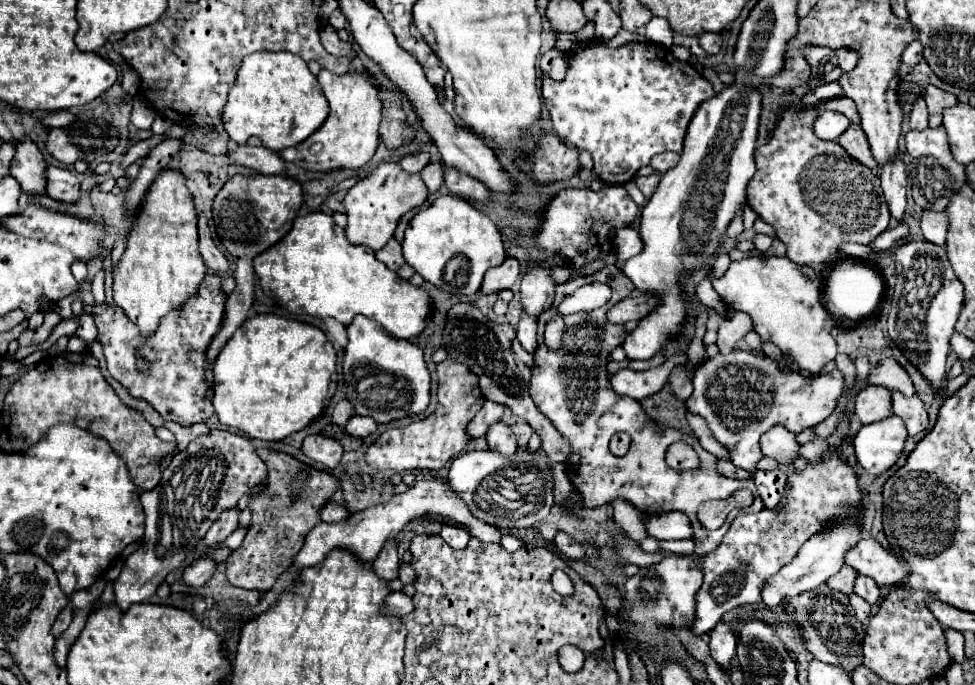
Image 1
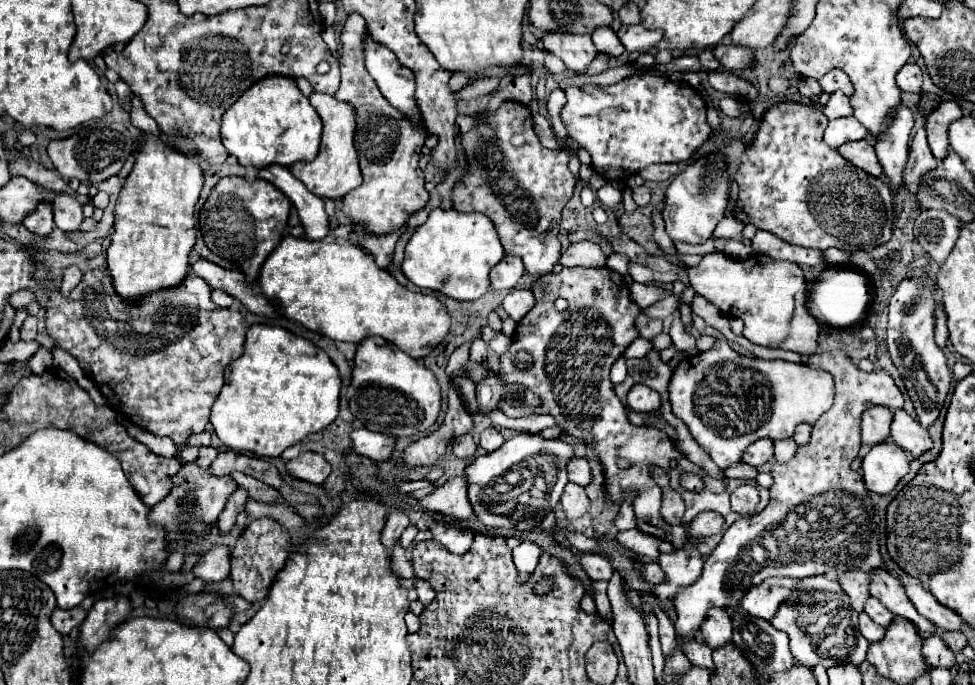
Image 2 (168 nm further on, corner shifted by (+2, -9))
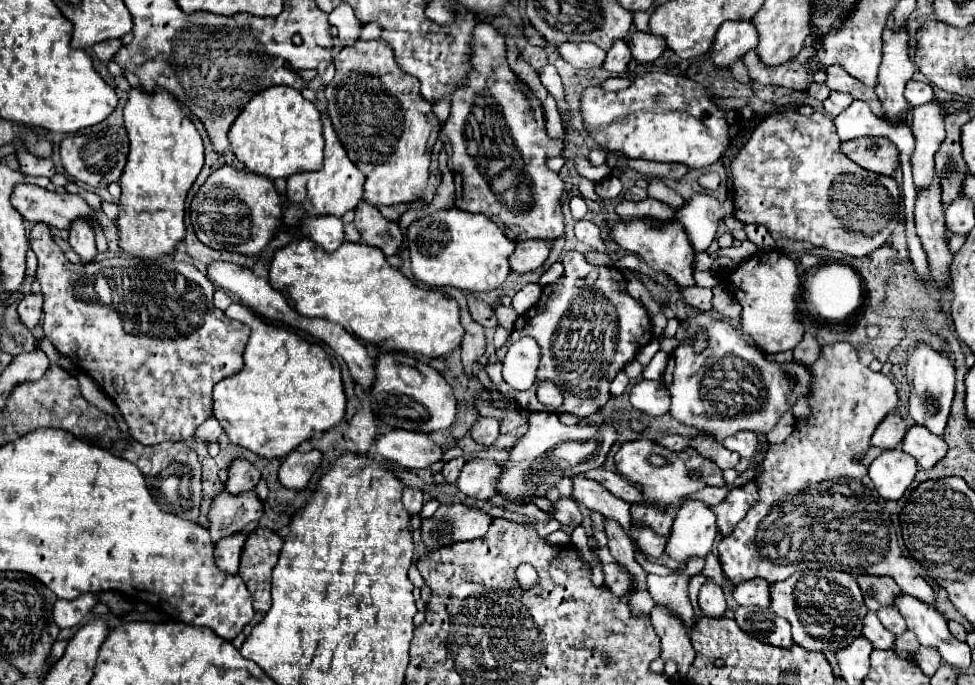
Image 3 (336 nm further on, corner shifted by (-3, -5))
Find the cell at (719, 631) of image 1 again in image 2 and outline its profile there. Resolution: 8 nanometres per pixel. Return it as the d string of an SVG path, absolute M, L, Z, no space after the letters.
M710 610L710 616L706 618L706 624L700 628L706 644L712 650L718 650L732 642L732 620L726 610Z

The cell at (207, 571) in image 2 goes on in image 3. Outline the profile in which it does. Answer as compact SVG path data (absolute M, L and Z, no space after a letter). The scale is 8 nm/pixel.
M235 534L235 536L229 536L229 538L219 540L217 546L215 546L217 566L223 568L225 572L235 574L237 568L239 568L239 558L241 558L245 540L247 540L245 534Z

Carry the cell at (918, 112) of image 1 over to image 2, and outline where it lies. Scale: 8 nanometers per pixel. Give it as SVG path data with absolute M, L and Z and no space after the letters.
M918 128L914 138L912 138L912 146L910 146L910 158L906 164L906 186L910 188L912 194L916 194L918 184L922 180L922 174L928 172L930 168L934 168L936 158L932 156L930 148L928 148L928 140L926 140L926 130Z

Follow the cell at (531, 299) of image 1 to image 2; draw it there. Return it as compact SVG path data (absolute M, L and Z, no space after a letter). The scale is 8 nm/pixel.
M502 104L488 120L478 120L478 124L468 132L462 134L462 146L470 160L470 170L462 182L454 186L452 200L458 212L482 212L486 214L500 236L504 252L508 256L520 256L526 268L526 274L540 280L544 274L550 274L554 264L560 258L560 240L558 240L558 224L560 212L564 204L572 198L576 176L570 172L568 162L572 156L578 156L578 150L548 150L540 144L538 136L534 134L534 122L530 110L522 104Z

